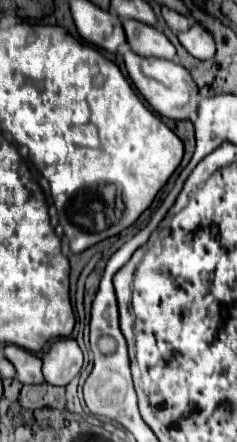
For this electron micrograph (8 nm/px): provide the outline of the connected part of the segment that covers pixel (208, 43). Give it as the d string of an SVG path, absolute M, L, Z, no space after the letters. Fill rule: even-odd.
M192 24L188 32L178 32L180 44L198 60L214 58L214 38L200 24Z

